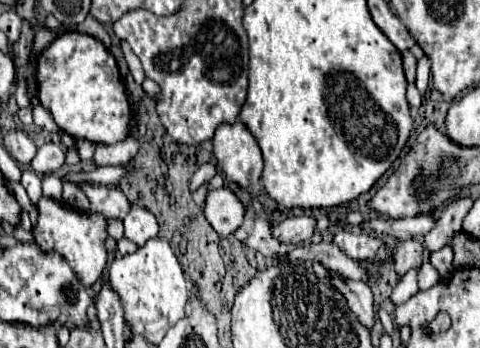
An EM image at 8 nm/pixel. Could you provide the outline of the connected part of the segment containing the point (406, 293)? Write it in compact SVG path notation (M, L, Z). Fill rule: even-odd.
M416 269L408 271L408 273L404 275L404 279L400 279L400 283L392 289L390 299L392 299L394 305L402 305L406 299L410 299L414 293L418 293L418 279L416 279L416 273L418 273Z

